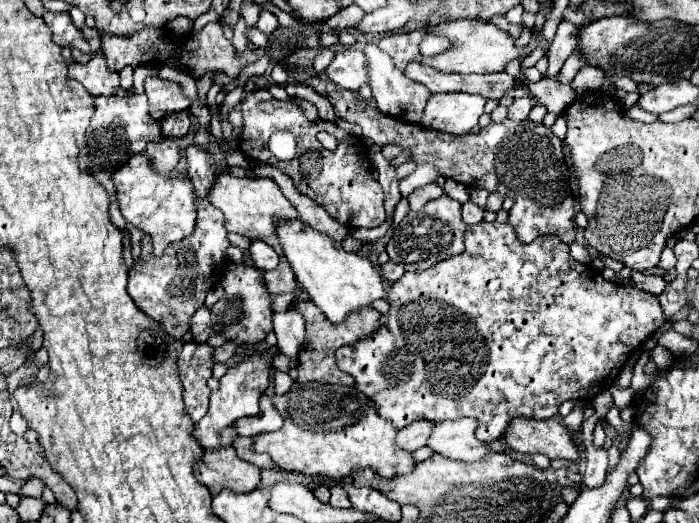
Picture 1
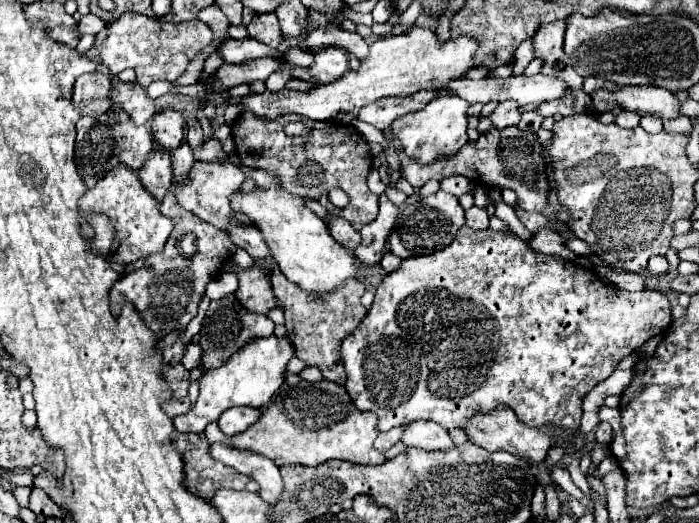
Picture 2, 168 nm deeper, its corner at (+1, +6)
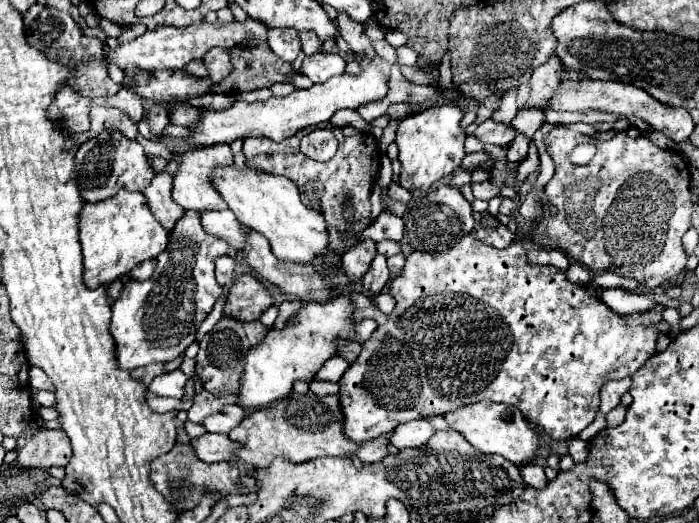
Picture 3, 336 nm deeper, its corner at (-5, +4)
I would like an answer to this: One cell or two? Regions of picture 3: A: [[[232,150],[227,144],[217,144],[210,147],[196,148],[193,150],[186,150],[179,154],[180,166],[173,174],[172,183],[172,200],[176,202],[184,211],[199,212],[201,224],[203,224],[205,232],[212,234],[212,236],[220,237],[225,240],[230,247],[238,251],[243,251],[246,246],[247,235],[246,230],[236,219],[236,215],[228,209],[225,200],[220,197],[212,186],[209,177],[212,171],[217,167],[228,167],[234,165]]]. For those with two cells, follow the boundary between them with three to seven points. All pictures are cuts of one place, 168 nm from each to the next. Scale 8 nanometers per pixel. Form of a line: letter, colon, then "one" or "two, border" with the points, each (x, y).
A: two, border (227, 209), (202, 210), (199, 213)

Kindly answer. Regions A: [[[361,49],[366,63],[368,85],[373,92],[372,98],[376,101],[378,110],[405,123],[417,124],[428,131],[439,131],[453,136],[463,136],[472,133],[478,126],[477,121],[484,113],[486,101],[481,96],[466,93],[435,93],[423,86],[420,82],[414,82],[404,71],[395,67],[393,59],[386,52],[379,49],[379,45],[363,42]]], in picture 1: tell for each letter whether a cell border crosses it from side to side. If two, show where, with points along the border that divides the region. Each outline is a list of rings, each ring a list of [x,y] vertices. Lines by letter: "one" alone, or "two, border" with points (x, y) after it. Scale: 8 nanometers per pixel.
A: two, border (432, 94), (426, 101), (422, 116), (418, 122)

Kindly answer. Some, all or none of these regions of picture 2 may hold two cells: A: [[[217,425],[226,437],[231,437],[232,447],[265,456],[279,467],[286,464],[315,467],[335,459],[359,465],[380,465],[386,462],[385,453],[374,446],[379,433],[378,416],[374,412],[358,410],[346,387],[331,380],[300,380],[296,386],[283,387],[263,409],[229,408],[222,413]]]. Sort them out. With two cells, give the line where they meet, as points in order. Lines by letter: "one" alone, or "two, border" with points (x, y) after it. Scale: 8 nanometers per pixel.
A: two, border (262, 409), (261, 415), (253, 424), (231, 437)

